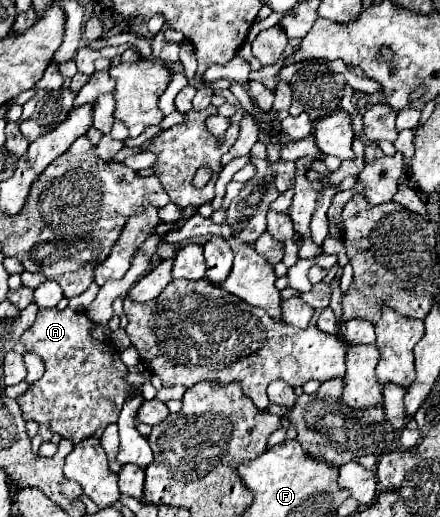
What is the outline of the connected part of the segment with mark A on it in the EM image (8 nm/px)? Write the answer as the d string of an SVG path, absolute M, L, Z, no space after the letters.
M40 310L34 326L22 334L20 342L44 360L46 372L34 382L18 404L24 412L24 420L36 420L38 424L50 422L52 432L80 444L88 436L100 438L108 424L118 422L124 402L140 394L138 386L130 386L124 376L128 368L120 360L120 352L110 342L92 340L90 332L96 324L76 310Z

